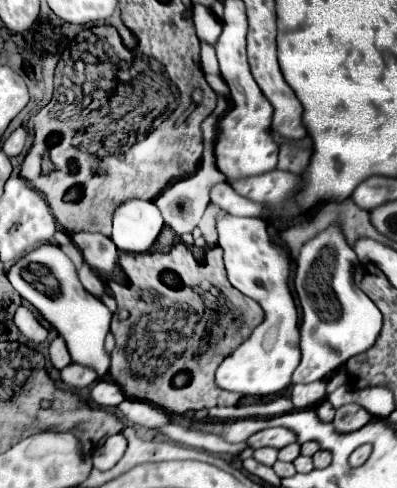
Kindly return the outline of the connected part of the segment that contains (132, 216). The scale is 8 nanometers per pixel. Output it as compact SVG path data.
M127 200L113 212L111 240L123 252L147 252L163 228L159 208L149 200Z

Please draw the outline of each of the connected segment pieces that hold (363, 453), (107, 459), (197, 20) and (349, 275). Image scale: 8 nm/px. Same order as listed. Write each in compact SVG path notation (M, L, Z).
M365 444L365 446L359 446L351 456L349 456L349 464L351 466L361 466L367 458L369 458L369 454L371 454L371 446L369 444Z
M123 434L109 436L105 444L93 454L93 468L97 470L109 470L111 466L117 464L117 460L123 456L123 450L127 448L127 440Z
M193 4L193 23L196 34L201 40L205 40L209 44L217 42L217 38L222 32L222 24L209 8L203 8L201 4Z
M337 226L309 240L297 258L295 292L301 302L301 364L293 372L293 384L325 380L357 354L369 350L381 332L381 312L371 298L353 282L357 254L345 242Z

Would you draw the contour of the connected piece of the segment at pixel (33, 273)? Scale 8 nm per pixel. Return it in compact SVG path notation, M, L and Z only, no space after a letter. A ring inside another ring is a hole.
M43 244L37 250L29 252L15 266L11 266L7 278L11 286L19 292L19 296L27 300L65 340L71 360L75 364L95 368L97 378L107 376L109 354L105 352L105 336L109 332L111 312L99 298L95 298L81 286L73 262L59 246Z

